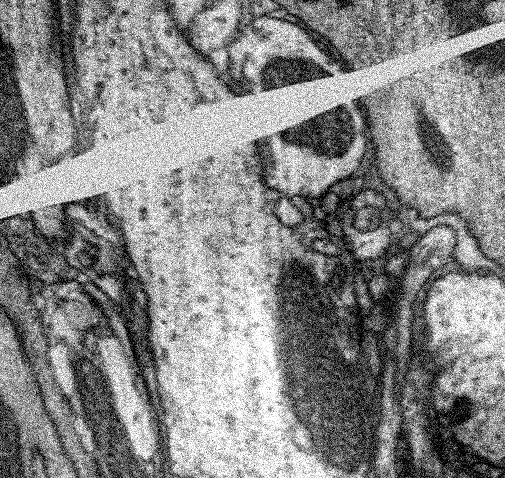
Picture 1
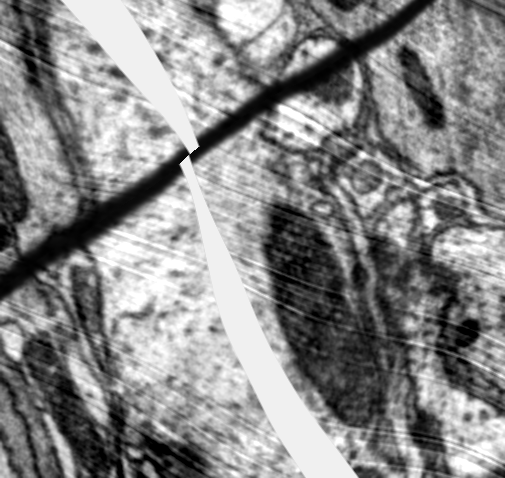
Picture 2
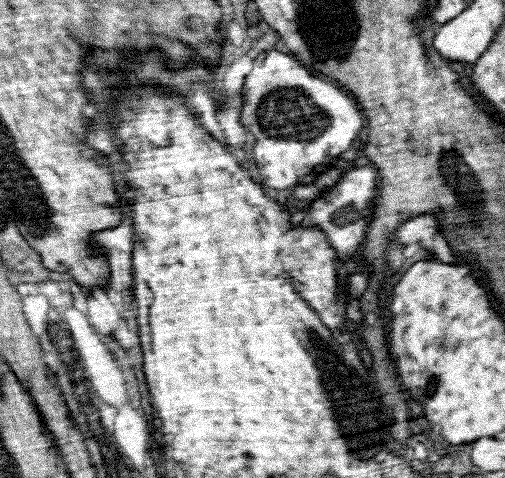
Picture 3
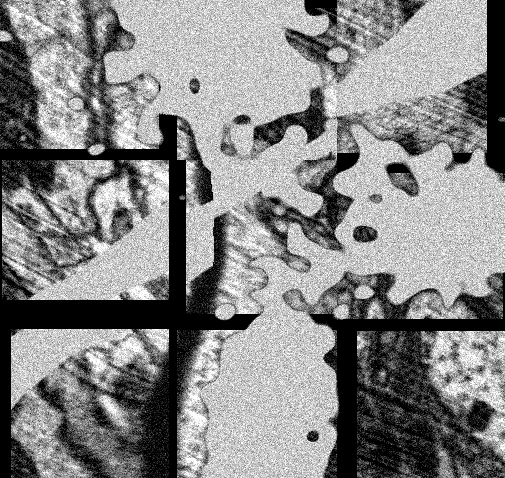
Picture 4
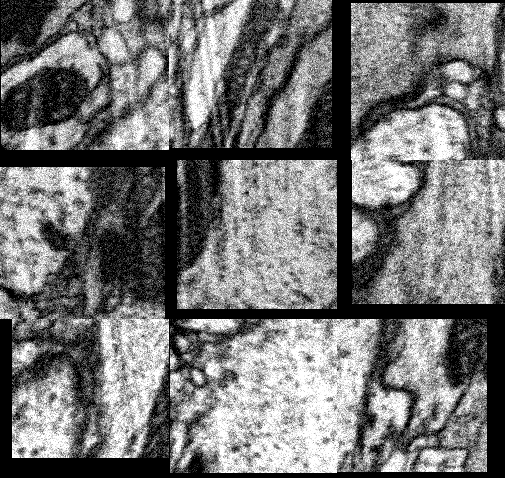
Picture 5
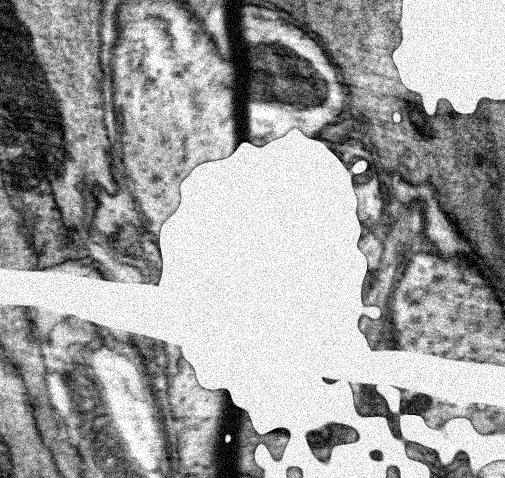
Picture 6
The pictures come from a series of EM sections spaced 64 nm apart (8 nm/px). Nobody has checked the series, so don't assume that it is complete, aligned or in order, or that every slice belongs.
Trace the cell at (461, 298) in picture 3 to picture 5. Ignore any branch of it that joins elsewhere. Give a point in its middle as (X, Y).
(20, 212)

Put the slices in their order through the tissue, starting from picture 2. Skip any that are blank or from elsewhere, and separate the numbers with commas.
2, 1, 6, 4, 5, 3

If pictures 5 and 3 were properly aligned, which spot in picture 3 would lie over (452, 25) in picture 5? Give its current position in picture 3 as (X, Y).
(433, 173)

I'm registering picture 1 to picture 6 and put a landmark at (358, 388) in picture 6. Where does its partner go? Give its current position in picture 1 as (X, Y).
(392, 407)

